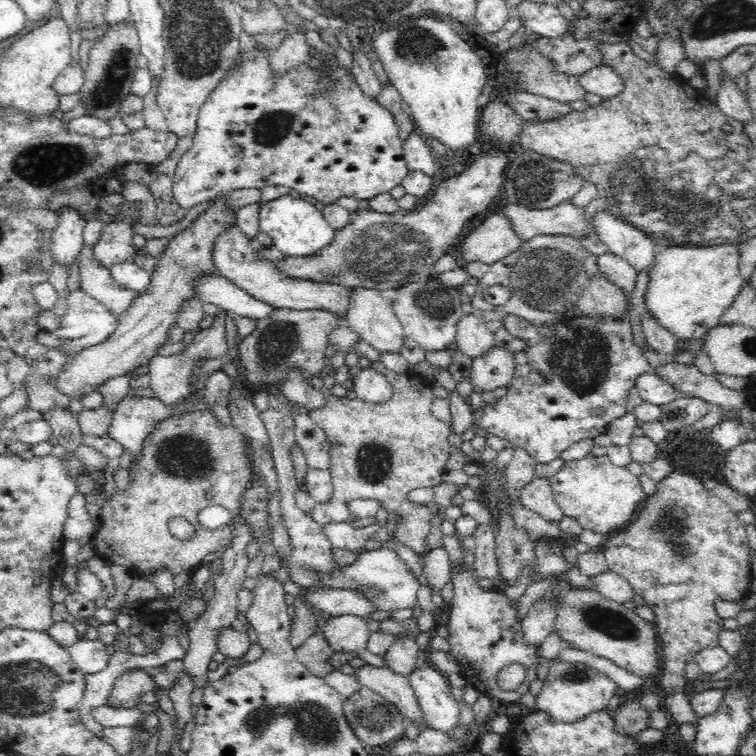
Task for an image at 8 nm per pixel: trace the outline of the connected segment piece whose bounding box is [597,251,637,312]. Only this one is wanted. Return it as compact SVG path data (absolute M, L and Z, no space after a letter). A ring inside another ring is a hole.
M608 251L597 256L597 265L603 276L616 286L619 286L628 298L628 312L632 310L629 306L630 294L636 288L637 272L624 257Z

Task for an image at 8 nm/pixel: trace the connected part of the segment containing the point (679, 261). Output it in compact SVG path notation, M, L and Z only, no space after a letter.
M736 244L659 248L644 294L646 310L681 342L702 339L709 328L720 324L724 311L730 308L742 288L745 279L739 273L739 258Z

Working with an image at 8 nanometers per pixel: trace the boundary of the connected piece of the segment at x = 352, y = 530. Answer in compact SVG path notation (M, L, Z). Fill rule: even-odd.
M350 521L329 522L323 524L323 531L330 539L332 546L341 550L354 551L360 556L364 552L364 544L372 537L374 532L380 530L379 523L373 523L366 527L352 527Z

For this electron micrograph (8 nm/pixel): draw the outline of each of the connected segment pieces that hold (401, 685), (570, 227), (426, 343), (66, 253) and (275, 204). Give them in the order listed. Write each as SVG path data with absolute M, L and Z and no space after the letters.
M368 663L361 668L355 668L353 675L362 687L377 692L396 705L396 709L405 717L406 722L419 724L420 730L428 727L409 677L400 675L391 668Z
M569 201L557 204L549 209L531 209L517 204L506 204L504 208L504 216L511 222L514 227L514 233L522 241L530 241L534 236L550 235L550 236L568 236L579 241L580 238L594 232L593 218L586 219L584 217L584 208L578 208Z
M433 275L425 282L400 285L396 292L398 294L393 302L393 311L403 324L406 338L418 343L425 351L454 348L456 325L465 315L460 289L442 284L438 276Z
M70 206L57 209L57 225L52 231L49 244L55 262L71 268L74 258L83 249L82 231L85 221L81 214Z
M284 195L270 202L262 201L258 209L259 228L270 235L274 244L285 256L305 257L316 254L321 248L334 240L335 231L329 226L323 212L314 207L313 201L299 195Z

